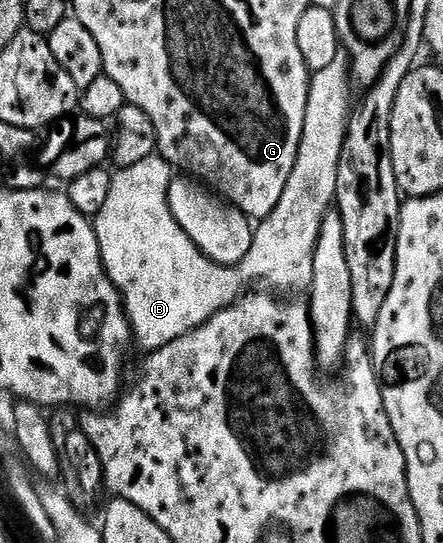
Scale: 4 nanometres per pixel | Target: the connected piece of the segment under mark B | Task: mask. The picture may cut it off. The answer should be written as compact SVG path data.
M160 154L143 158L135 166L112 173L111 194L103 210L95 217L97 241L101 251L101 265L111 282L119 290L121 300L125 303L125 313L133 328L133 339L145 350L162 348L175 338L183 338L191 330L203 326L220 308L231 306L246 291L245 276L242 269L228 264L217 264L207 258L187 238L187 234L175 222L169 205L169 183L175 179L174 169Z

